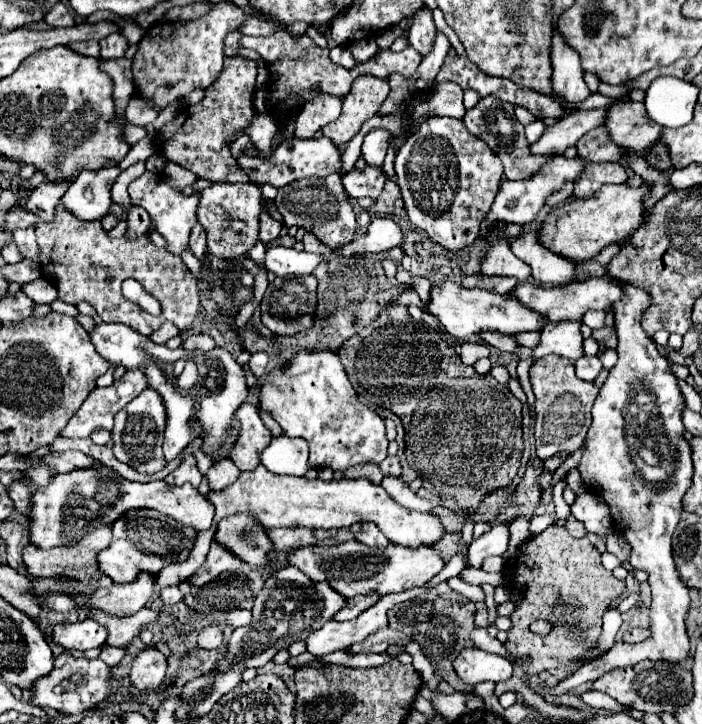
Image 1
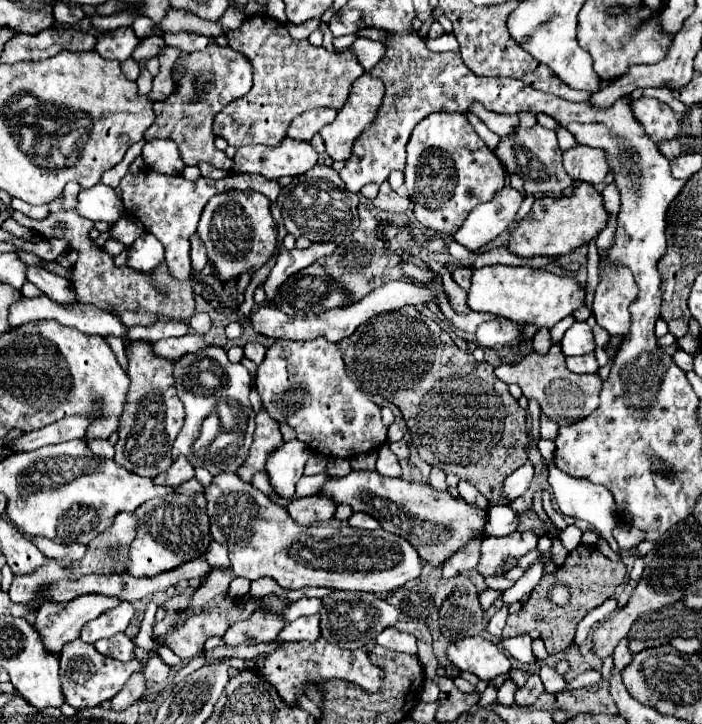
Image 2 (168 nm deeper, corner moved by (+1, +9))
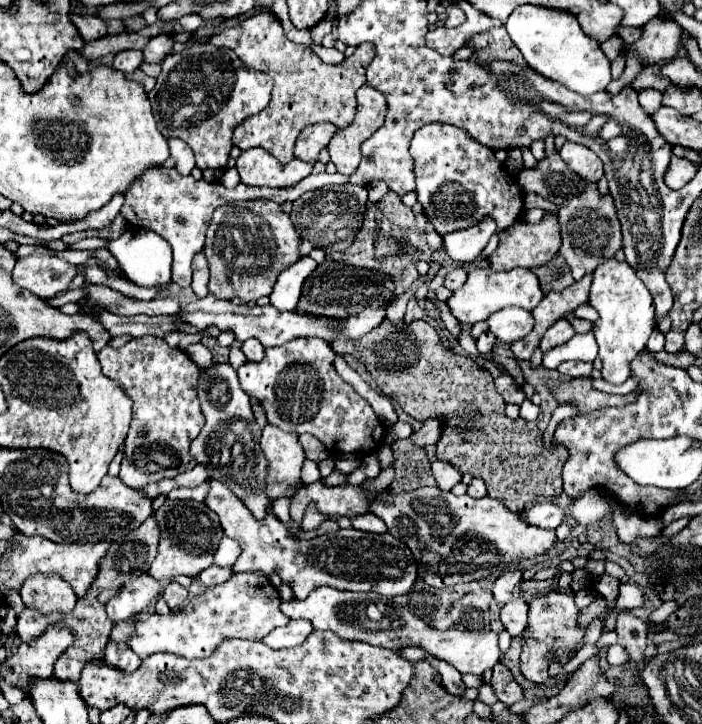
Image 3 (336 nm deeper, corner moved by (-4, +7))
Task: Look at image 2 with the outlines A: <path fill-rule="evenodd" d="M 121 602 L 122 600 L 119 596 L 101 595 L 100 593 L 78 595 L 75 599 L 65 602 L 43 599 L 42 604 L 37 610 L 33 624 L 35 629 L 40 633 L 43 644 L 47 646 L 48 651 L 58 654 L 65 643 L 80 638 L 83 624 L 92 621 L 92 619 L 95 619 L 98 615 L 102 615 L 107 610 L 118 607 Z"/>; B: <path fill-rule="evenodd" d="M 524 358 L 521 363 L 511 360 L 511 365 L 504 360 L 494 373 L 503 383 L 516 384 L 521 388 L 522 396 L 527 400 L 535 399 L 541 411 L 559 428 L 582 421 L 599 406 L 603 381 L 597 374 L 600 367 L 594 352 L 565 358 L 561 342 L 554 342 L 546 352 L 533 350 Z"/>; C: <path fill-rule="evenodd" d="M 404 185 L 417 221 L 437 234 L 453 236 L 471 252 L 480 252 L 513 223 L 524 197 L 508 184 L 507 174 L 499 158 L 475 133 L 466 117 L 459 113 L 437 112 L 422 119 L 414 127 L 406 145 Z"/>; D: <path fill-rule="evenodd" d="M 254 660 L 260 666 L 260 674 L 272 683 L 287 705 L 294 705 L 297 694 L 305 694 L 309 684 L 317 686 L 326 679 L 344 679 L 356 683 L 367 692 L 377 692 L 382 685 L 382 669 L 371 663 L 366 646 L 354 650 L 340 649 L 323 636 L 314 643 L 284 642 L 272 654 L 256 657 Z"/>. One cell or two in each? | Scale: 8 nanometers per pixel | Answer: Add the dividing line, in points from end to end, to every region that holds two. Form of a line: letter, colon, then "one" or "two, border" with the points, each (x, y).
A: one
B: two, border (566, 358), (565, 363), (571, 370), (580, 373), (596, 373)
C: two, border (507, 183), (488, 200), (479, 203), (467, 215), (456, 233), (451, 235)
D: one

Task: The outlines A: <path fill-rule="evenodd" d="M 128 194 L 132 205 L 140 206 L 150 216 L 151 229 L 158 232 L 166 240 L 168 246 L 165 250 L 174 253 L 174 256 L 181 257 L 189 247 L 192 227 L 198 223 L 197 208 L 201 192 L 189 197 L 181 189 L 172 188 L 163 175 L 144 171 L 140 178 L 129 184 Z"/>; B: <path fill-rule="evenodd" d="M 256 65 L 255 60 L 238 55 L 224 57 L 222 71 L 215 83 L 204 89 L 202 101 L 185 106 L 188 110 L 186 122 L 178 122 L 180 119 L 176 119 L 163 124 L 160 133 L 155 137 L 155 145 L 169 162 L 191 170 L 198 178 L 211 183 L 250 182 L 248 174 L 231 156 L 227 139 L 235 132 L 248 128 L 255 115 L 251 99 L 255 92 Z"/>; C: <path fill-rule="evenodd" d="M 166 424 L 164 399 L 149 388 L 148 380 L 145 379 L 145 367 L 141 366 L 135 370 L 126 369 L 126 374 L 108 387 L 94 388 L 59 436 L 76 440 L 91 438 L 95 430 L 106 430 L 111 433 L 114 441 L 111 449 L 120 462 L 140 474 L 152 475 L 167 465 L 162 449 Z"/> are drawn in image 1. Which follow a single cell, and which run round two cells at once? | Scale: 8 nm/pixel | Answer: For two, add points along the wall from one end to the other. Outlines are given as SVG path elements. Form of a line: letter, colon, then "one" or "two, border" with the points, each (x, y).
A: one
B: one
C: two, border (148, 388), (146, 387), (138, 393), (115, 415), (111, 432)

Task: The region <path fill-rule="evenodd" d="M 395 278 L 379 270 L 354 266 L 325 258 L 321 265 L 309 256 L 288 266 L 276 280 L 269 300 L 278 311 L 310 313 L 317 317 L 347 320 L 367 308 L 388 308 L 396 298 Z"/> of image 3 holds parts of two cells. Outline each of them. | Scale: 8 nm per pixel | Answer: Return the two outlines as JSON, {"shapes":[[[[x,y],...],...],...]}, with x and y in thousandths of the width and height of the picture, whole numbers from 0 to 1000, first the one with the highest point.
{"shapes":[[[[432,354],[405,372],[385,403],[385,420],[396,430],[420,431],[430,406],[432,390],[450,369],[452,363],[444,356]]],[[[463,356],[432,390],[423,428],[452,438],[494,442],[523,425],[553,425],[564,412],[563,384],[540,373],[504,367]]]]}

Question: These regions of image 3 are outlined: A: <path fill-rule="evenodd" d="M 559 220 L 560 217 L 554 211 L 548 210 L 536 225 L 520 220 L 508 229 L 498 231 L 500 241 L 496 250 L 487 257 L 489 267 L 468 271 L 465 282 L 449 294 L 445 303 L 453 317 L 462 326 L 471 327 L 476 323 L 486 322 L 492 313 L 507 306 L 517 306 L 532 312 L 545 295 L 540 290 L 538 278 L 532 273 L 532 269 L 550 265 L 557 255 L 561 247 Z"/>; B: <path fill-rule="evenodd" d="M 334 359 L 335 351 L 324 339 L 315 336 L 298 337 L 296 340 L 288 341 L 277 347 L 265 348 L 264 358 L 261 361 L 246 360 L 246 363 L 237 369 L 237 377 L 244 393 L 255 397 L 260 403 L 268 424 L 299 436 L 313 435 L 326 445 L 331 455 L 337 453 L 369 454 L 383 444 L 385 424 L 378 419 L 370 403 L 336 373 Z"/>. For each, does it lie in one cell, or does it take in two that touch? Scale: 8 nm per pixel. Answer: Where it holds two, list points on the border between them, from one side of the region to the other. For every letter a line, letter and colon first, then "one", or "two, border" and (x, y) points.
A: two, border (489, 267), (499, 271), (517, 267), (531, 270)
B: one

